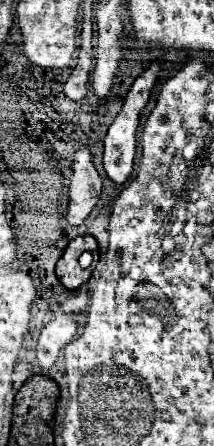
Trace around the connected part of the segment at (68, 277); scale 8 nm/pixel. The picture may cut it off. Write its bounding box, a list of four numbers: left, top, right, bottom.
[56,235,98,289]

